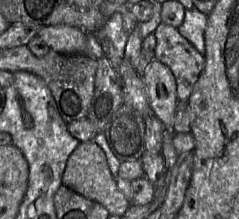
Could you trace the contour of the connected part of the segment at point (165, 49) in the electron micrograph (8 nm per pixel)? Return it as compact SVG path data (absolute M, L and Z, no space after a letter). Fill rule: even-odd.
M161 22L154 34L154 58L172 71L176 80L178 101L188 101L204 68L205 56L176 27Z

